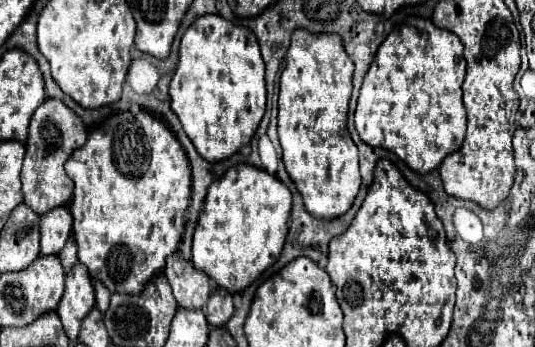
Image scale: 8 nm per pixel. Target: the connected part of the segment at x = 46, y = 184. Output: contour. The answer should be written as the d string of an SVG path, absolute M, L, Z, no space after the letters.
M47 99L31 117L27 153L21 167L21 189L23 201L39 215L67 205L73 195L73 181L67 177L63 165L73 155L75 149L83 147L87 139L87 129L83 121L59 99Z

